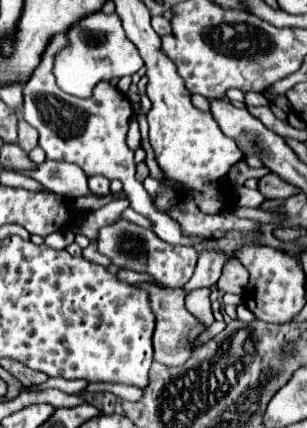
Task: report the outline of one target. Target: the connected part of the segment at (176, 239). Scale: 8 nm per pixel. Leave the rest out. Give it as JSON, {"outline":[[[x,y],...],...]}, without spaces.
{"outline":[[[52,35],[44,53],[42,53],[42,61],[40,65],[34,69],[30,81],[26,83],[24,87],[24,119],[40,133],[40,147],[44,149],[46,157],[48,159],[54,159],[54,161],[68,161],[68,163],[74,163],[78,165],[88,177],[92,175],[102,175],[106,179],[120,179],[122,185],[124,185],[124,191],[128,193],[130,201],[132,201],[132,209],[144,217],[150,219],[152,223],[152,231],[166,243],[170,245],[200,245],[202,241],[196,241],[196,239],[190,239],[190,237],[182,237],[180,233],[180,225],[176,225],[176,221],[172,221],[166,213],[158,211],[152,197],[148,195],[148,191],[142,187],[140,181],[136,181],[136,163],[134,163],[134,153],[128,149],[126,145],[126,133],[128,133],[128,123],[132,119],[132,105],[130,101],[126,99],[124,93],[120,93],[116,87],[112,87],[110,83],[100,83],[96,85],[94,89],[94,95],[90,99],[80,99],[80,97],[72,97],[68,93],[64,93],[58,85],[56,85],[56,79],[52,77],[52,61],[54,61],[54,55],[64,47],[64,35]]]}

